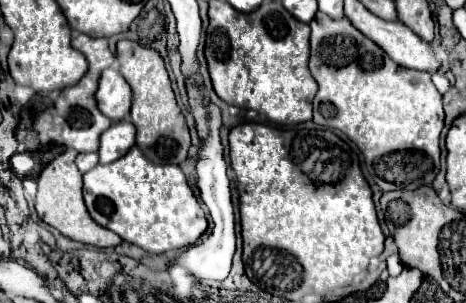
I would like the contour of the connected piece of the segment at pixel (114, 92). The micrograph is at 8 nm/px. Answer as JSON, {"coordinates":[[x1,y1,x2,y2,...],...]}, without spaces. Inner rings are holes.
{"coordinates":[[106,68,100,78,96,92,98,110,108,116,112,122,118,122,128,116,132,106,132,90,128,82,114,68]]}

